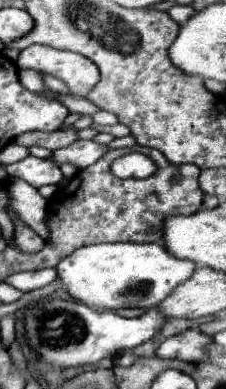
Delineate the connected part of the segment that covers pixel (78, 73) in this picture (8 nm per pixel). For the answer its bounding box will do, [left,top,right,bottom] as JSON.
[16,44,100,96]

